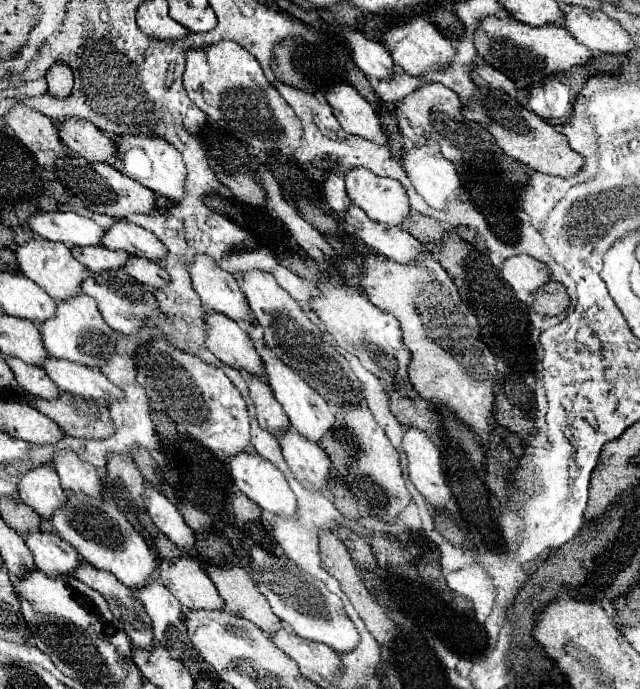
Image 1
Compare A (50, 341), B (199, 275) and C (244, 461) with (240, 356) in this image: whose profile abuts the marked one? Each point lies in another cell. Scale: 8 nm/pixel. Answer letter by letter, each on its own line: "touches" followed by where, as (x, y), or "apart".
A: apart
B: touches (225, 315)
C: apart

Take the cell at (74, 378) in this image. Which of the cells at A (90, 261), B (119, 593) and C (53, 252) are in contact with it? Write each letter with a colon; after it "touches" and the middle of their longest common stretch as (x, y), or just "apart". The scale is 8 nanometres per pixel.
A: apart
B: apart
C: apart

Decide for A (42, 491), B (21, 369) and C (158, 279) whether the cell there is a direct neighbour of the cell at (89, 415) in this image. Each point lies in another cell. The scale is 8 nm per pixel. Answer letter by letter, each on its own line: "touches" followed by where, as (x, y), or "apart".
A: apart
B: touches (44, 398)
C: apart

